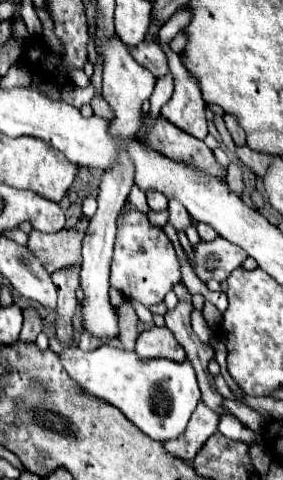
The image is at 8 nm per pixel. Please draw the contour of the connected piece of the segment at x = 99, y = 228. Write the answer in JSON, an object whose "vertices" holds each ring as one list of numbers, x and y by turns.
{"vertices":[[121,153,117,165,111,171,103,173,99,195,97,195,99,209,91,217,91,223,89,223,85,239,83,239,81,287,85,291,85,303,81,307,81,313,83,313,85,331,91,335,97,335,97,337,117,337,119,335,115,311,113,311,113,305,109,303,109,265,111,265,111,257,113,257,117,217,127,201,131,187,133,187,133,163,127,159,125,153]]}

